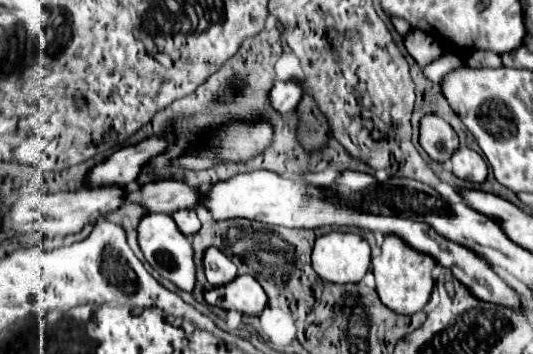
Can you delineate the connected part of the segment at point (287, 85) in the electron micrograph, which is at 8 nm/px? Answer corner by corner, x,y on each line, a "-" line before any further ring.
292,79
292,81
280,81
272,87
270,91
270,101
274,105
274,109
282,111
282,113
288,113
290,109
296,109
296,105
300,103
302,99
302,85
300,81

